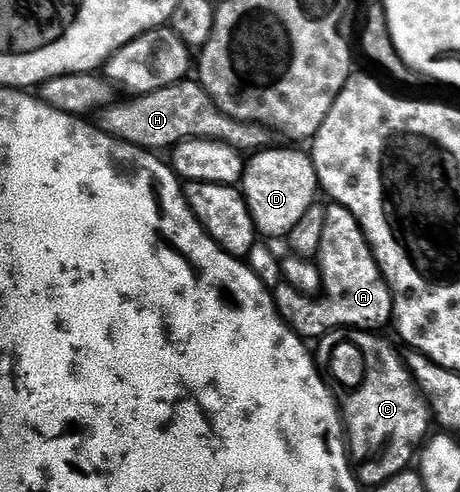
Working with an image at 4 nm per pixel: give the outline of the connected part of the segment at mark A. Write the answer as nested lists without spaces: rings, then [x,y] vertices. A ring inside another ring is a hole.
[[[332,204],[326,209],[318,265],[324,293],[319,300],[299,294],[287,284],[281,284],[274,290],[278,312],[301,338],[319,340],[331,330],[345,328],[380,332],[387,322],[389,325],[393,321],[392,289],[388,287],[388,281],[384,279],[380,265],[372,255],[372,247],[366,240],[364,229],[344,206]]]

